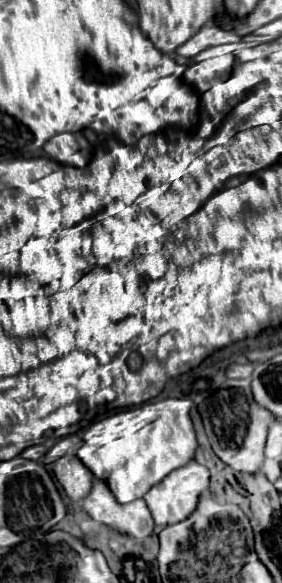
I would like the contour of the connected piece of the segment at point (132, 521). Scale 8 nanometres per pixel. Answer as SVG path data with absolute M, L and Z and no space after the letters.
M102 479L94 481L92 491L84 499L82 507L92 519L112 527L118 533L130 533L132 537L148 537L154 529L154 521L144 499L122 505L114 499L114 493L110 491L110 487L106 487L106 483L102 483Z

